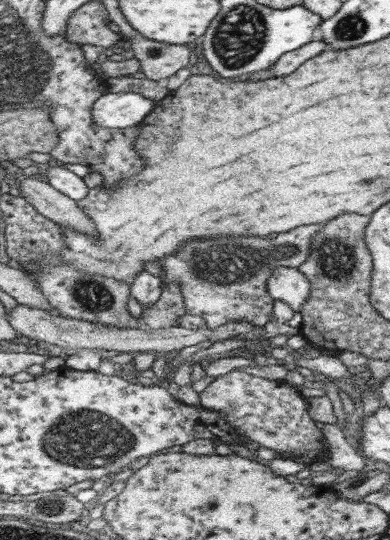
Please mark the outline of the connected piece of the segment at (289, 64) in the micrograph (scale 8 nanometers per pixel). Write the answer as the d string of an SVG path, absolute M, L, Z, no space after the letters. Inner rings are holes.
M319 36L315 41L307 44L301 49L296 49L294 52L286 53L280 60L270 69L270 72L275 77L286 77L295 73L308 60L322 54L324 51L331 50L333 46L326 41L322 41Z

